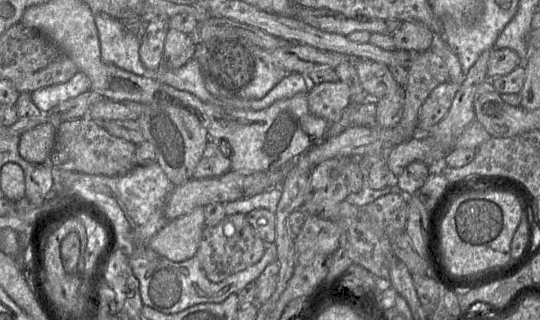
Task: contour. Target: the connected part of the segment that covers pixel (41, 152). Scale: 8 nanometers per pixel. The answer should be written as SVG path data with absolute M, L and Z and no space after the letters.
M50 122L39 125L19 137L18 150L22 158L33 164L49 161L57 136L57 126Z

